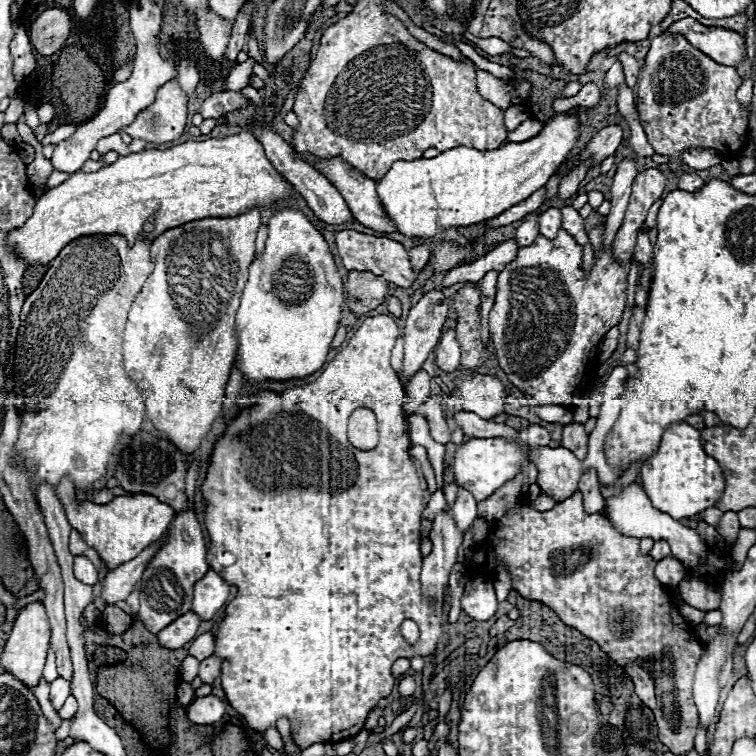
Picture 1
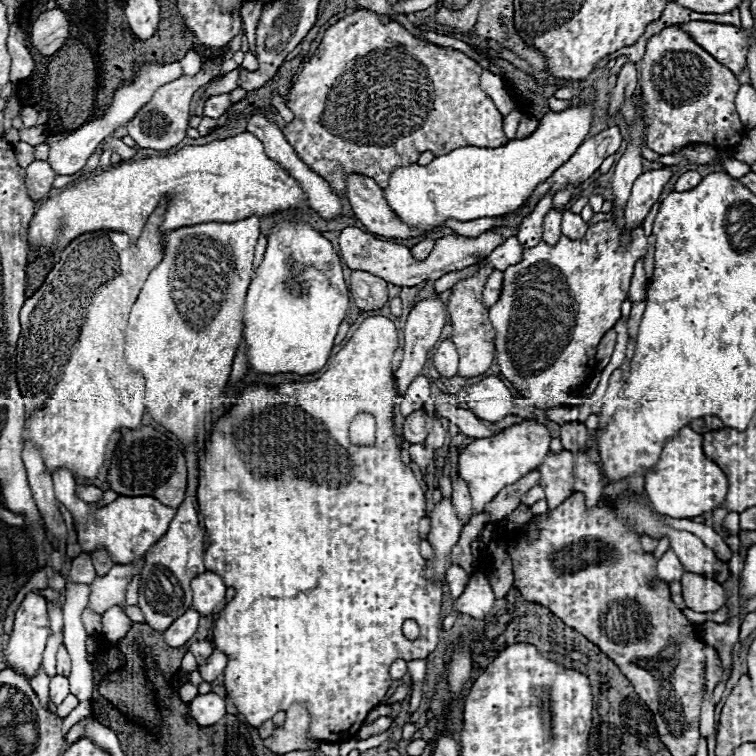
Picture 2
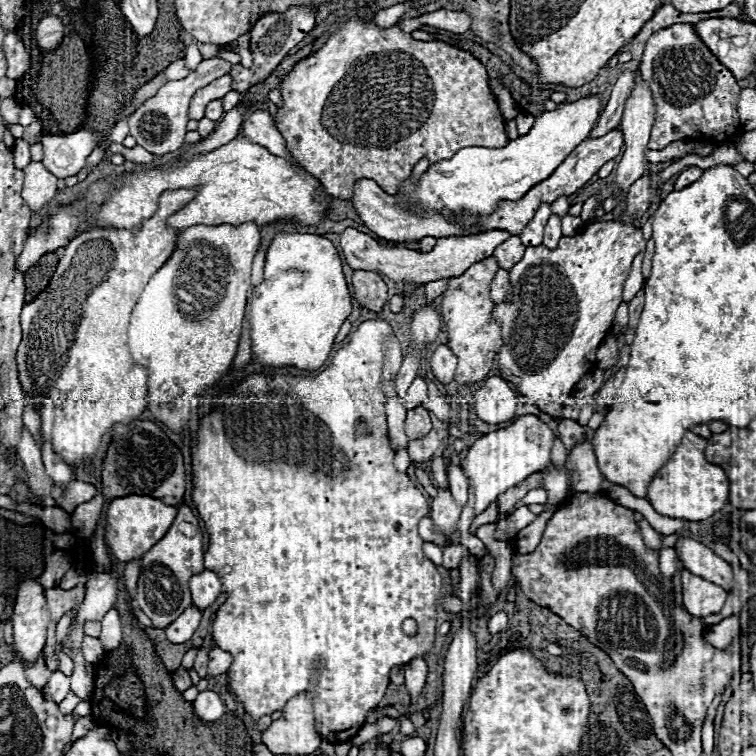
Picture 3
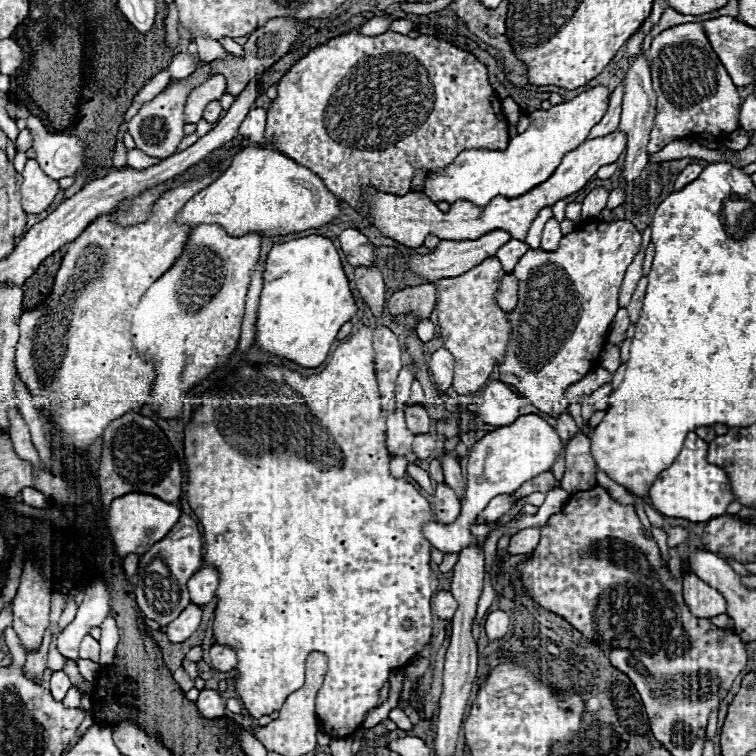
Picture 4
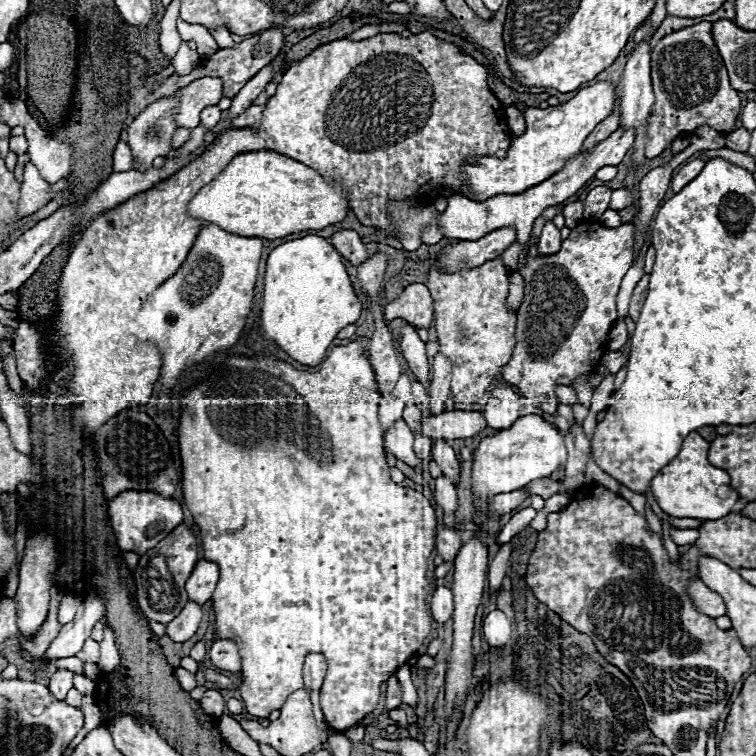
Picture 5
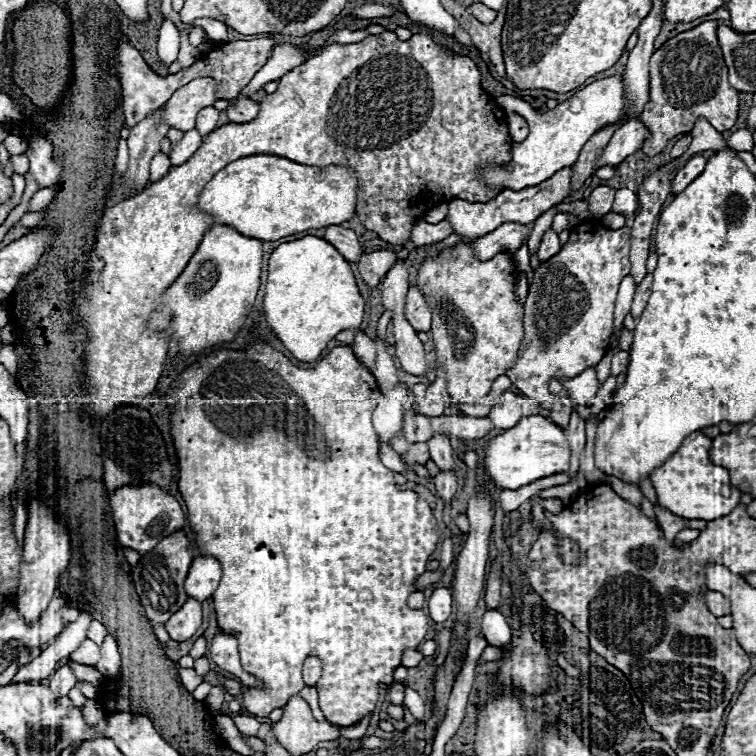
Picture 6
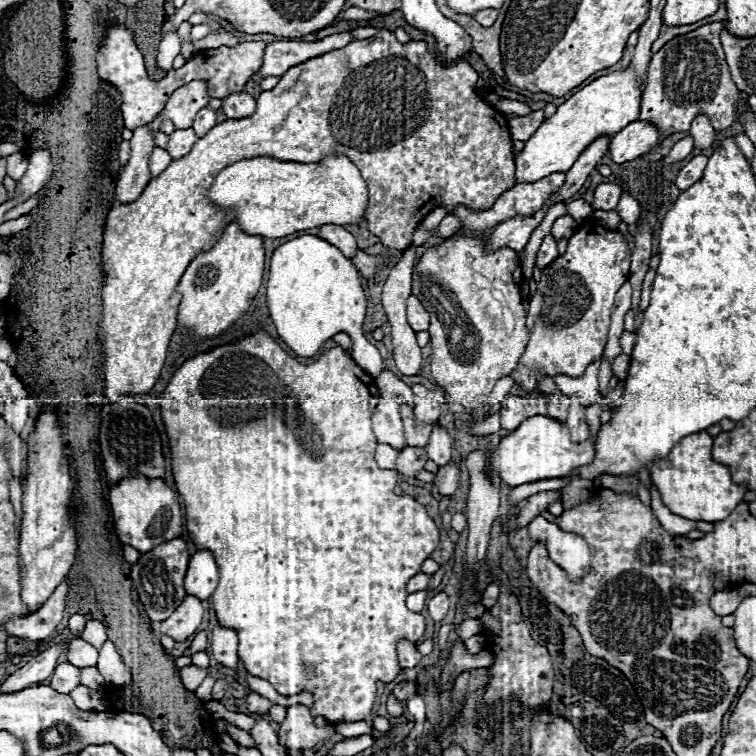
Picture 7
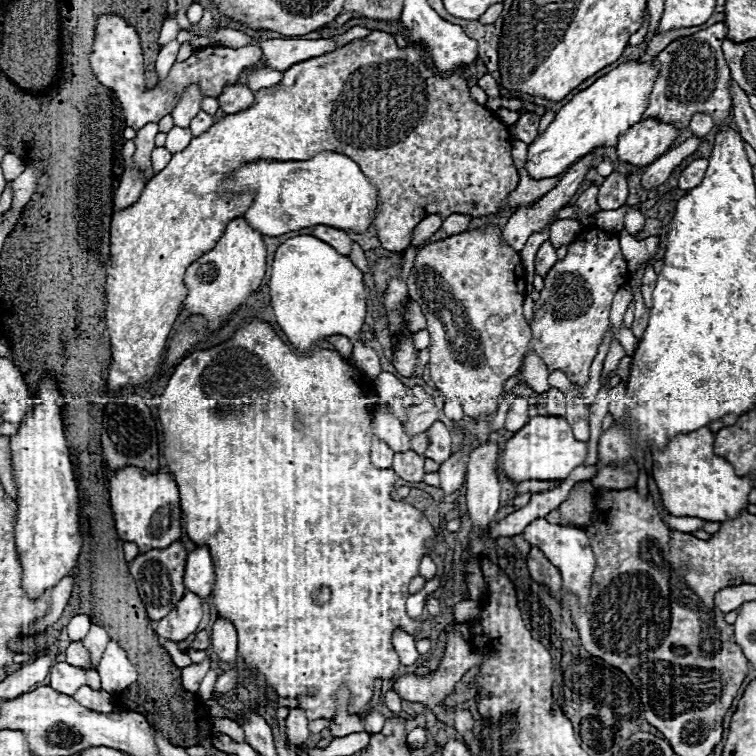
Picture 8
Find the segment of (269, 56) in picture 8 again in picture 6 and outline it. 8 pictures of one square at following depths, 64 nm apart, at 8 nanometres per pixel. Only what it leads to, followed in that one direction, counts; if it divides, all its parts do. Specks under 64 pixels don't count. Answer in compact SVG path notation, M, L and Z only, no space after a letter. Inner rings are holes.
M340 30L338 34L334 34L328 42L328 44L354 44L354 42L360 42L368 36L368 30L356 30L356 32L350 32L350 30ZM278 44L272 50L272 56L268 58L268 62L256 72L256 76L250 80L250 84L240 92L240 96L248 96L252 98L260 88L264 88L264 84L268 80L278 80L280 76L284 76L286 72L290 72L294 66L302 64L308 56L316 54L318 50L312 52L302 52L298 46L294 44Z

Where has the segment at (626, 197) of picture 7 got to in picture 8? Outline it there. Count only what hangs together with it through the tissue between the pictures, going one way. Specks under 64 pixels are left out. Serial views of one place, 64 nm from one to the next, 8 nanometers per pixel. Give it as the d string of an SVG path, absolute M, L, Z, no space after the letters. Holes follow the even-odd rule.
M626 204L626 216L624 216L624 228L632 234L632 236L636 236L640 230L642 230L642 226L644 226L644 214L640 212L640 210L636 210L634 206L630 206L630 204Z

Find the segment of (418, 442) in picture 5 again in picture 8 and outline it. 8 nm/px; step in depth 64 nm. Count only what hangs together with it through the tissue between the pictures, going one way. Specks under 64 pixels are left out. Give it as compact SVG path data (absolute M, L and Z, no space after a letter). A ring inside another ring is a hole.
M414 450L408 452L398 452L394 454L394 464L392 470L404 478L406 482L422 482L424 476L424 456L416 454Z

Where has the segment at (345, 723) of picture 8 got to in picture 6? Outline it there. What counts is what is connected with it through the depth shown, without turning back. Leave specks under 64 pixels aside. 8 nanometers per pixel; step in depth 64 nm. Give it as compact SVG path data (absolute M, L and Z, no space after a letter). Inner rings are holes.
M352 724L352 726L348 726L348 728L340 728L340 734L342 734L344 738L358 740L364 738L366 730L368 730L368 724Z

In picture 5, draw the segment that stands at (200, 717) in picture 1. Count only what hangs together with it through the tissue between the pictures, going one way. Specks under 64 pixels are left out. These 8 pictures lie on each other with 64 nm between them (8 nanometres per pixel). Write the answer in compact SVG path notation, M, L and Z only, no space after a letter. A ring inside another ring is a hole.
M206 690L200 698L200 706L210 716L220 716L220 692L218 690Z

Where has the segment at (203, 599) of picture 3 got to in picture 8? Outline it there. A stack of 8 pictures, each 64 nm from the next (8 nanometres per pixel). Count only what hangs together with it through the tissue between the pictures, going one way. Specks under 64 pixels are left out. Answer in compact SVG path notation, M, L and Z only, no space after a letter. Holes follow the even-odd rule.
M198 546L188 554L184 586L188 592L196 592L200 598L208 598L214 588L214 564L206 546Z

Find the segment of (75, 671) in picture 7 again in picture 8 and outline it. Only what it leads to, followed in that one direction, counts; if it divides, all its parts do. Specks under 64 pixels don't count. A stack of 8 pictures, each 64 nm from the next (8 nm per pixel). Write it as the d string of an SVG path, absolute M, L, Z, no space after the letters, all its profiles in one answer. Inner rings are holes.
M58 662L50 670L50 686L56 692L62 692L62 694L72 696L84 684L86 684L86 676L84 676L84 670L82 668L70 666L66 662Z

